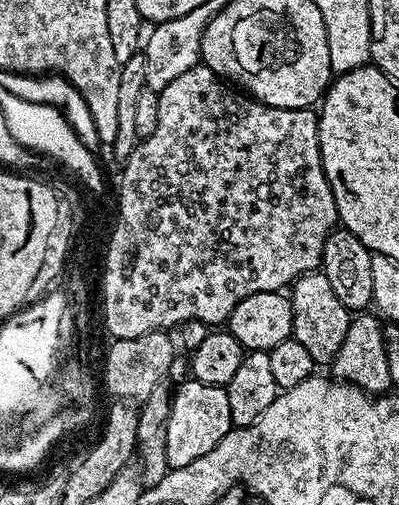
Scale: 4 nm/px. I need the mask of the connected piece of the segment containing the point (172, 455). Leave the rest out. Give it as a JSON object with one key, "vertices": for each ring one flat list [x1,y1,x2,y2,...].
{"vertices":[[185,379,184,385,172,394,170,422,166,422,166,462,169,468,187,466,202,454,210,454,234,425,230,418,230,398,224,388,206,382]]}

